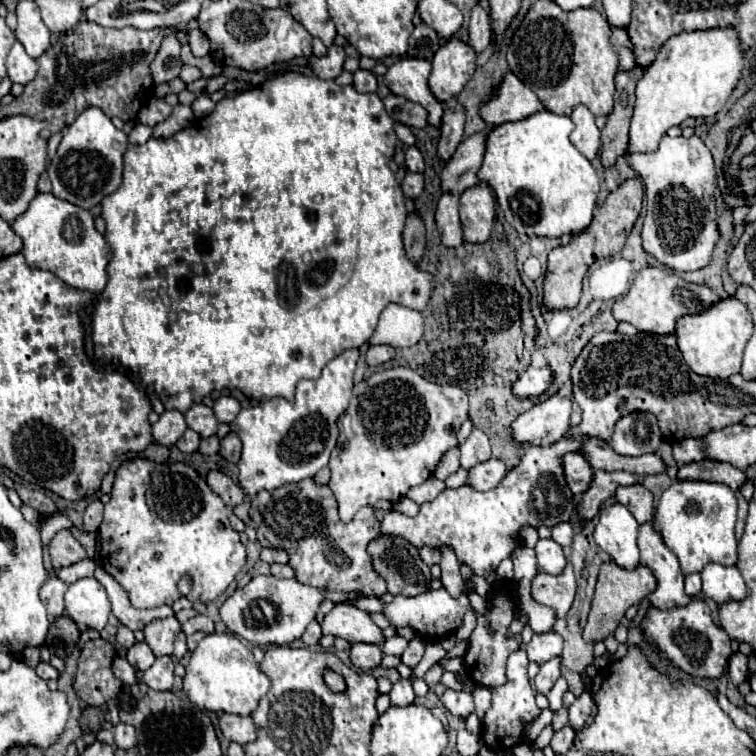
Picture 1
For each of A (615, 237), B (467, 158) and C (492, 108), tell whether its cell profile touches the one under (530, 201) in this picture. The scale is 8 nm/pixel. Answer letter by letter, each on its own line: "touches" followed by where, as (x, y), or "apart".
A: touches (589, 224)
B: touches (483, 157)
C: touches (517, 119)

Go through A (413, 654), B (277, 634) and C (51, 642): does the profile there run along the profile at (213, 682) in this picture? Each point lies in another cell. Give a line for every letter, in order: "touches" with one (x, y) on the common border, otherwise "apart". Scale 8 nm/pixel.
A: apart
B: touches (237, 636)
C: apart

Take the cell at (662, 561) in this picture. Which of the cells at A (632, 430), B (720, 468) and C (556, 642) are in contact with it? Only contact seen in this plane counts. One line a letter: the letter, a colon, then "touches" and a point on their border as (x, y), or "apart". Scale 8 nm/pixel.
A: apart
B: apart
C: apart

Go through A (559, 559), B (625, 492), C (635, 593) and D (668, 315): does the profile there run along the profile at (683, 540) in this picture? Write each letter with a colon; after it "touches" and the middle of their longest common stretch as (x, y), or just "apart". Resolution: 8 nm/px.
A: apart
B: touches (653, 514)
C: apart
D: apart

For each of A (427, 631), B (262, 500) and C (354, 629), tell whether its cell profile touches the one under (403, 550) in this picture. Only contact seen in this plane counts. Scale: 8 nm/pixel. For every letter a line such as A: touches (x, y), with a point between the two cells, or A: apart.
A: touches (412, 595)
B: touches (373, 564)
C: apart

